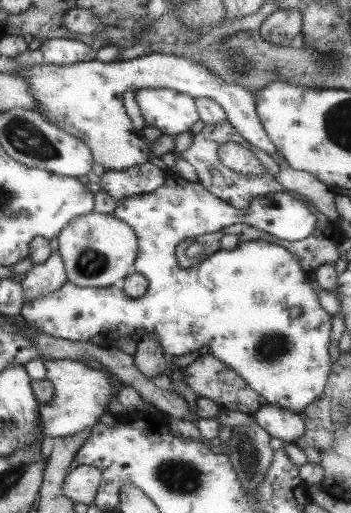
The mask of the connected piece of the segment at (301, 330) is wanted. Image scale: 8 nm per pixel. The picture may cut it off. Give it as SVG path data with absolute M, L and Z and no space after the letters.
M168 174L159 188L147 194L128 196L117 204L112 216L128 224L136 236L136 257L132 272L148 280L143 296L127 296L120 284L81 288L66 280L53 292L24 301L18 317L43 334L73 342L89 342L105 348L111 347L112 339L117 337L131 336L137 342L146 335L154 337L165 356L178 357L207 346L213 358L235 372L267 405L289 412L301 413L322 394L331 370L327 355L331 316L321 309L317 301L317 293L311 287L311 274L302 271L299 260L291 252L279 244L246 240L226 251L203 255L203 260L191 268L181 268L174 255L175 245L181 240L217 232L229 225L249 225L278 239L307 238L315 229L316 215L305 200L291 192L267 193L262 199L251 199L247 208L239 210L207 192L198 181L186 181L177 175Z

